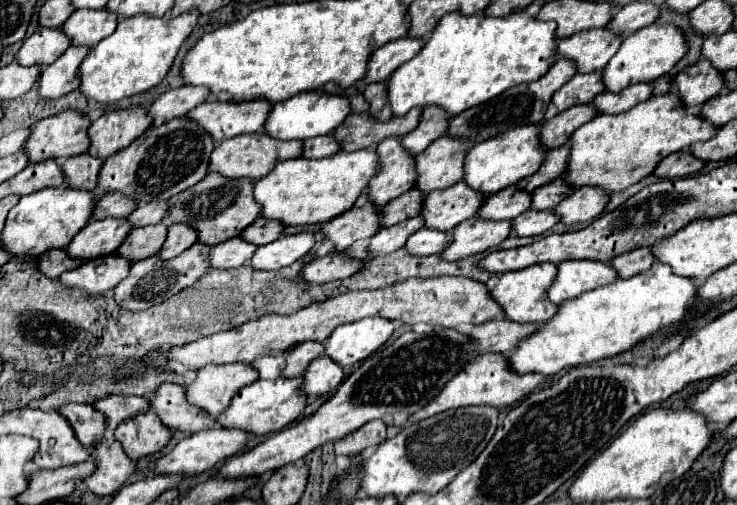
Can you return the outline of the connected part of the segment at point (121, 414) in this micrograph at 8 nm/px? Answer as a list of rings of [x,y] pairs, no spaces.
[[[111,394],[105,396],[101,400],[97,400],[93,404],[93,408],[101,414],[105,414],[105,424],[107,430],[105,434],[109,434],[109,438],[113,436],[113,430],[117,428],[119,422],[139,414],[139,412],[147,412],[149,410],[149,402],[147,398],[141,396],[119,396],[119,394]]]

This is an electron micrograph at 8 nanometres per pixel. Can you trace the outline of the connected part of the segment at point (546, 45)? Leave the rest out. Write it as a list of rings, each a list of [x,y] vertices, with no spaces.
[[[523,10],[505,18],[463,16],[461,12],[443,16],[425,40],[423,50],[389,76],[387,90],[393,114],[403,116],[413,106],[429,104],[443,106],[447,114],[459,114],[513,86],[535,82],[547,74],[557,58],[555,28],[555,22],[531,18]]]

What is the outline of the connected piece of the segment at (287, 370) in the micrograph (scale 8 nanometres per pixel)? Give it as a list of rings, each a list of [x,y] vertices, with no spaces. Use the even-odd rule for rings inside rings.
[[[301,342],[299,346],[291,348],[287,352],[285,358],[285,368],[281,372],[283,378],[297,378],[303,374],[303,370],[307,370],[307,366],[311,364],[313,358],[317,358],[323,352],[323,344],[319,342]]]

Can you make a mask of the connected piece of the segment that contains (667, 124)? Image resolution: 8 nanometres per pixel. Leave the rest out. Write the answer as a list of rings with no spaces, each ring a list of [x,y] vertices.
[[[675,94],[651,96],[635,108],[621,114],[601,114],[583,124],[571,138],[571,158],[565,178],[573,188],[597,186],[607,194],[621,192],[645,176],[653,174],[655,166],[671,152],[689,148],[699,140],[713,138],[717,126],[687,112],[683,102]]]

